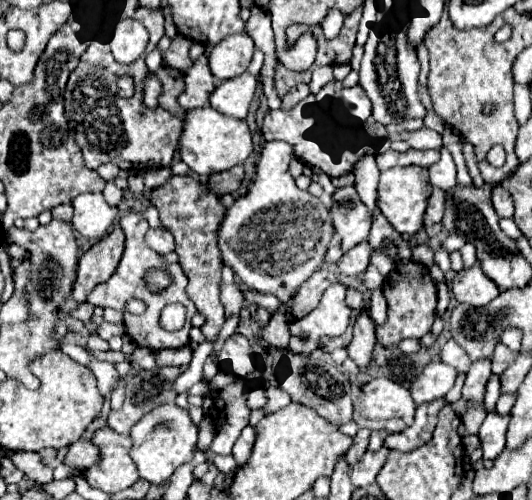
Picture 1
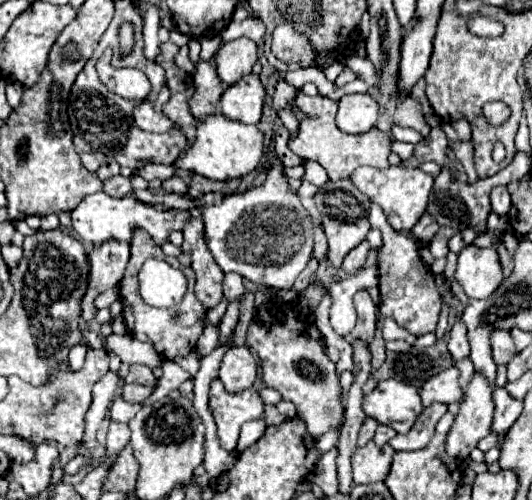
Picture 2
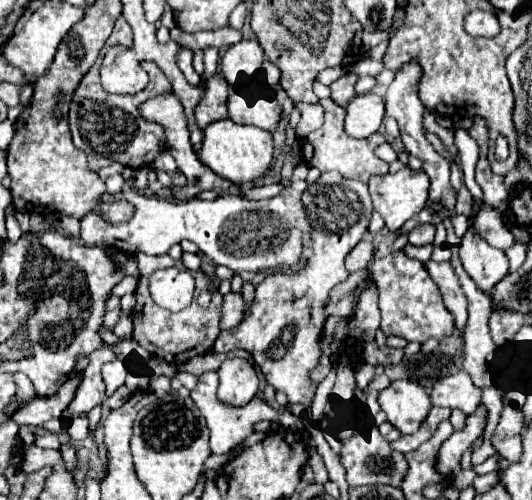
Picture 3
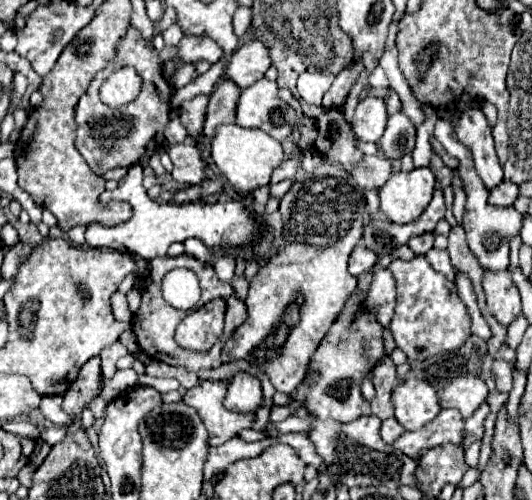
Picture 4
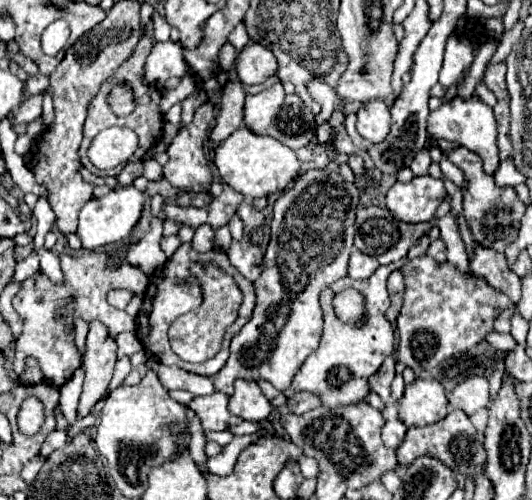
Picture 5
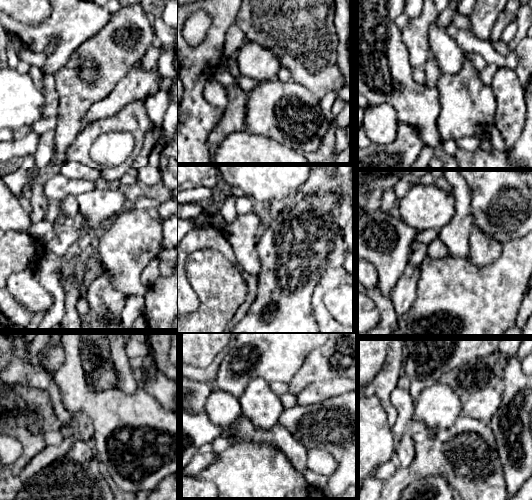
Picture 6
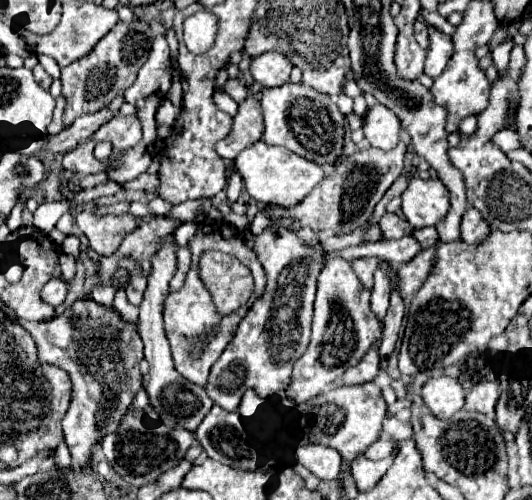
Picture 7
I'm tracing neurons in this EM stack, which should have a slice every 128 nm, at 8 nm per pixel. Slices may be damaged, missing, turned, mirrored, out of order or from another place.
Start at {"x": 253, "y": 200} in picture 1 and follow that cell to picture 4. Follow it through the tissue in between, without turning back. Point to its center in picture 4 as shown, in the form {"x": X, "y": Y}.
{"x": 230, "y": 226}

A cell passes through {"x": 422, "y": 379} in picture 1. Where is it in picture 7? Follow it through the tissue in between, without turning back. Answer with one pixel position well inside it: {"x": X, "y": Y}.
{"x": 483, "y": 399}

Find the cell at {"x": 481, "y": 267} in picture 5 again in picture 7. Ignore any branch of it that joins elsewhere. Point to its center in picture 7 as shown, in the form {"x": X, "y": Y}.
{"x": 475, "y": 230}

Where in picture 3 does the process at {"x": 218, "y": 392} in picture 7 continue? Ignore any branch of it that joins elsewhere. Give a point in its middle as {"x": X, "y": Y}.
{"x": 288, "y": 313}

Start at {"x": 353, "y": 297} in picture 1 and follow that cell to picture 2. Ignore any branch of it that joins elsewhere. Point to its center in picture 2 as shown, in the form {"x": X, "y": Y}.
{"x": 368, "y": 313}

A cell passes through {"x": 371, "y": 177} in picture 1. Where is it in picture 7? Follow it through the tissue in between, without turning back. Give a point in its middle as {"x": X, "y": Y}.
{"x": 473, "y": 292}

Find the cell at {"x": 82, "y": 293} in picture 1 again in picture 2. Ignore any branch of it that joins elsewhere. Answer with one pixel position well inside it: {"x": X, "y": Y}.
{"x": 107, "y": 264}

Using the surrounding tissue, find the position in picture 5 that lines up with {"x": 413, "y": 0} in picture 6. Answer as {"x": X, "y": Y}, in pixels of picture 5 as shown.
{"x": 409, "y": 0}

